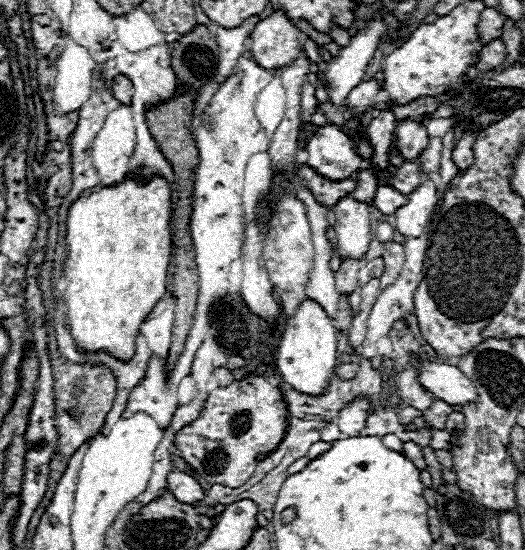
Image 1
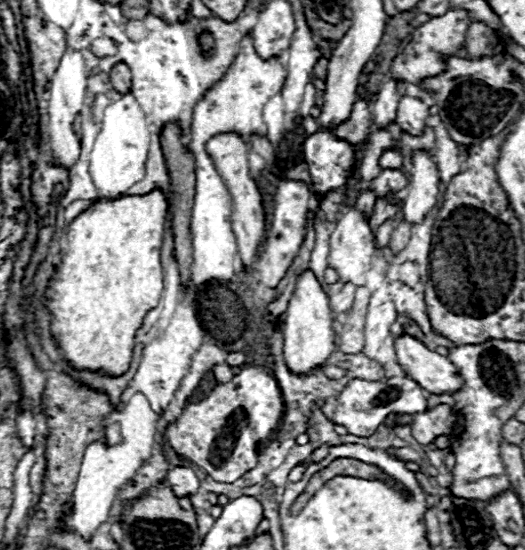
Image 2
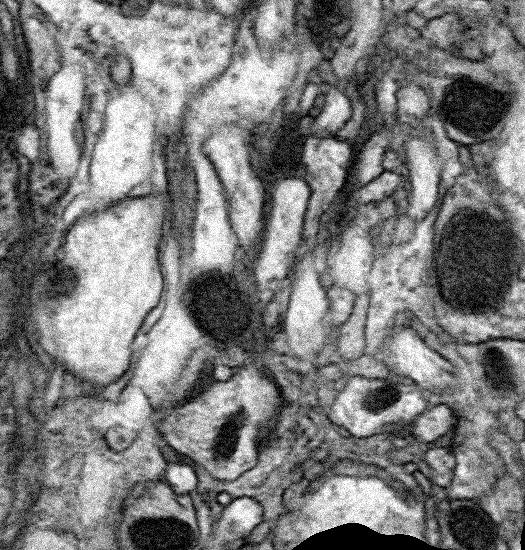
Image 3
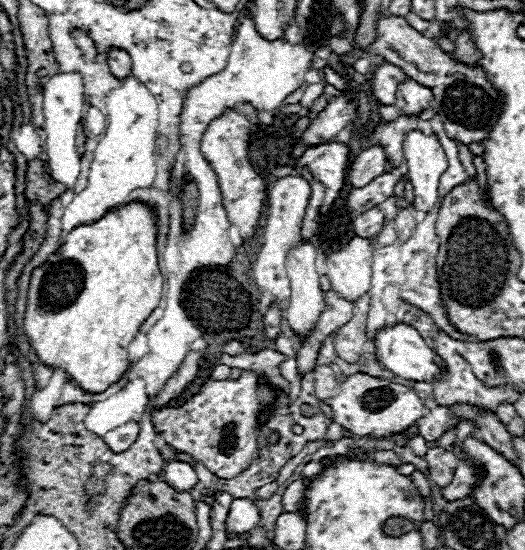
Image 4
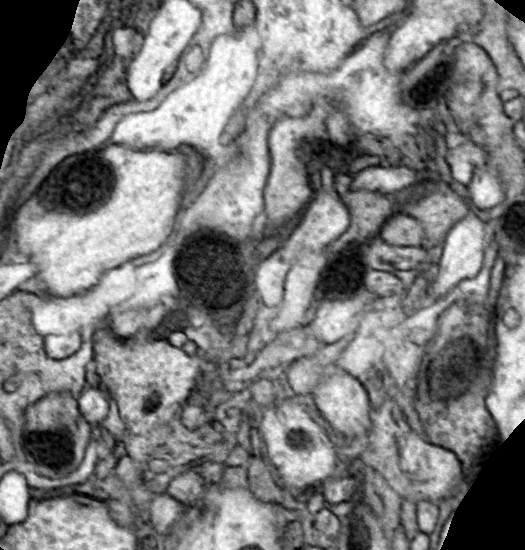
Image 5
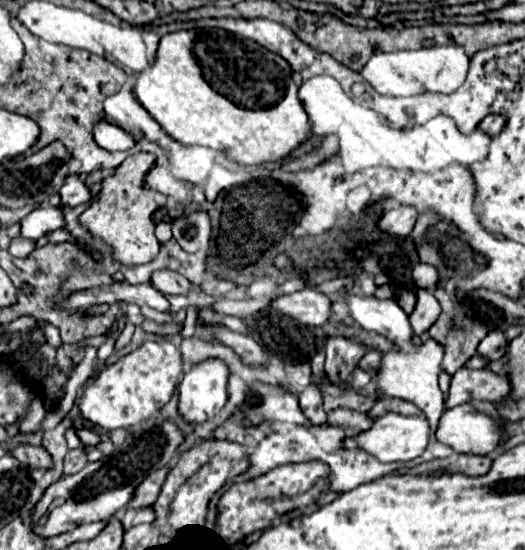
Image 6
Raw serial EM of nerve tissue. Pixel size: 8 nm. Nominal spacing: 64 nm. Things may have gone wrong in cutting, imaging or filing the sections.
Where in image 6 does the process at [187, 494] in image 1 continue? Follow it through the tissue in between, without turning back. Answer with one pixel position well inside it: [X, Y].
[74, 193]

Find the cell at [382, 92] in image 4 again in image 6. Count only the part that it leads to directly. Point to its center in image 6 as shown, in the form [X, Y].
[481, 384]

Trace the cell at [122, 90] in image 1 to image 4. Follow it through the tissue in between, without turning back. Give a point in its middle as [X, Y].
[119, 61]

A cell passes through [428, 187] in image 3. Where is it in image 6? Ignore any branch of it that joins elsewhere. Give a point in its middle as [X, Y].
[393, 438]

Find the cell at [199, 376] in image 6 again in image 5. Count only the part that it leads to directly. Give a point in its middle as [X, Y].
[341, 400]

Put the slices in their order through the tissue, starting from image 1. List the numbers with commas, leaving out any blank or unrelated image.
1, 2, 3, 4, 5, 6

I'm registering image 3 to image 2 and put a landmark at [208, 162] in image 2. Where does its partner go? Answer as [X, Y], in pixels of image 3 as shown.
[208, 162]

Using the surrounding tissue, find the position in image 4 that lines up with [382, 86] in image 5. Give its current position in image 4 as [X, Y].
[273, 52]

